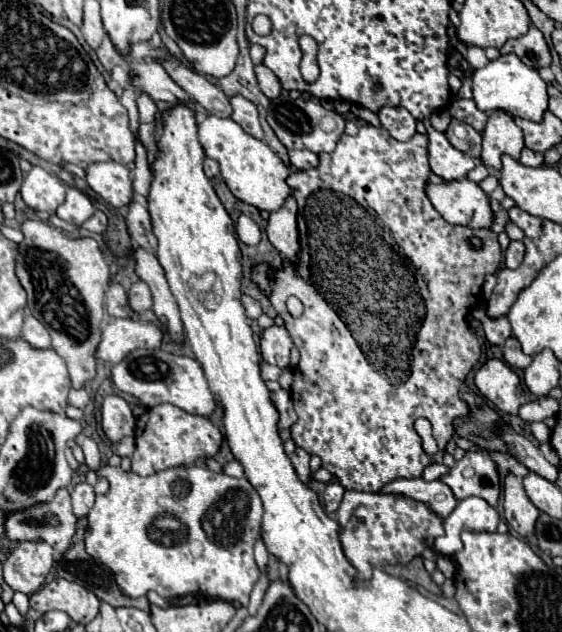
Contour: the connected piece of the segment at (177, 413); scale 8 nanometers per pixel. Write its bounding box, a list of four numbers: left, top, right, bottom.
[131,404,221,476]

